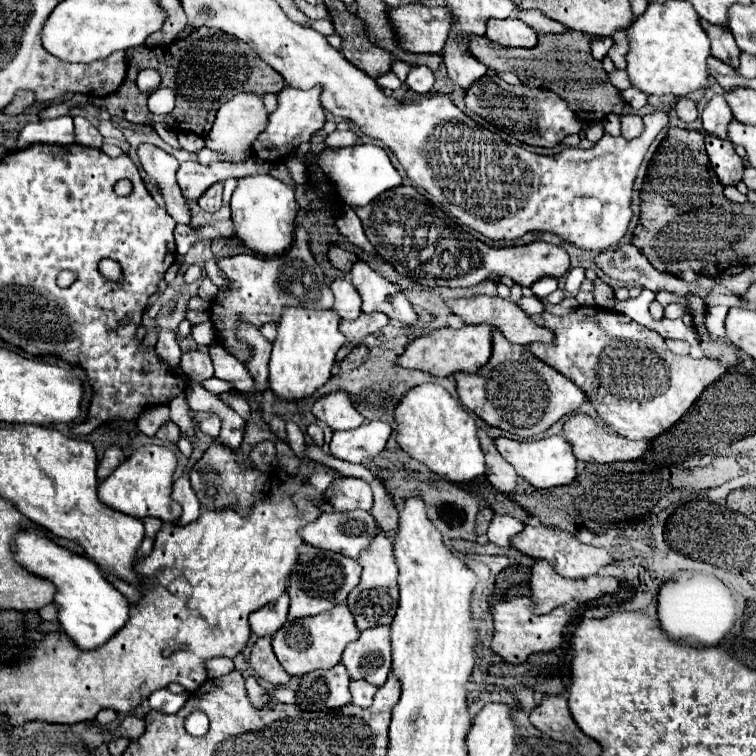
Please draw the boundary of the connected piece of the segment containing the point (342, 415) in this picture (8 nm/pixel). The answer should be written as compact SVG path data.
M336 390L318 398L310 410L332 430L352 430L364 422L364 416L356 412L356 406L346 390Z

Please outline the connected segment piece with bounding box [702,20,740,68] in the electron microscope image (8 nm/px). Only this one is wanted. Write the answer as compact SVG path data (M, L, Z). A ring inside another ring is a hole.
M704 22L704 30L708 30L708 36L712 40L712 56L730 64L732 68L738 68L738 56L740 56L740 48L734 42L734 36L728 28L716 28L714 24Z

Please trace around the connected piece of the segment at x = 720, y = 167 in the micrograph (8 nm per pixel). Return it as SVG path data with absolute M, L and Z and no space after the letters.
M706 134L706 152L712 162L714 172L718 174L720 182L726 184L738 184L744 172L744 160L734 152L734 144L730 140L722 140L718 136Z

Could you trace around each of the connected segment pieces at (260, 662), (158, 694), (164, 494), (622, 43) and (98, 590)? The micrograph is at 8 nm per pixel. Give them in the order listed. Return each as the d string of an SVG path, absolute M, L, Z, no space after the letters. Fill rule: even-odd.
M268 636L256 640L256 644L252 646L252 652L250 652L250 666L254 668L254 672L260 678L272 682L274 686L284 686L292 680L292 676L280 666L276 656L272 654L270 642L272 642L272 638L268 638Z
M156 690L150 698L148 698L148 702L150 702L150 708L152 710L160 710L160 712L164 712L164 714L176 714L182 706L184 706L184 702L188 700L188 692L182 692L182 694L172 694L172 692L168 692L168 690Z
M148 444L138 450L130 458L126 458L98 488L100 500L114 508L120 510L128 516L134 518L144 518L144 516L154 516L164 522L176 522L182 514L182 506L172 500L170 490L174 482L174 470L176 470L176 456L170 448L166 446L156 446Z
M616 32L614 36L614 46L610 48L608 56L616 64L618 70L626 70L626 54L628 54L628 34L626 32Z
M24 530L14 538L14 552L16 562L28 568L28 572L56 584L58 594L54 604L58 606L58 622L80 650L90 652L100 648L130 620L130 602L86 556L76 556L52 540L38 536L34 530Z

